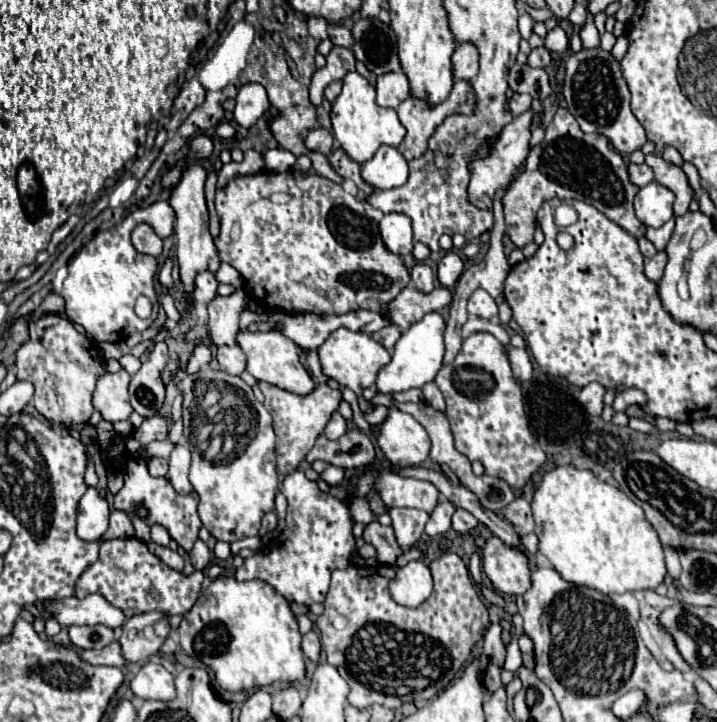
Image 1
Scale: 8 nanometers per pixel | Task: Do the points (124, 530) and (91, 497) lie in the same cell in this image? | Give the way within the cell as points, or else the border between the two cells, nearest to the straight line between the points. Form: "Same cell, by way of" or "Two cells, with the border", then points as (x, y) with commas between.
Two cells, with the border (101, 541), (104, 532), (108, 530), (109, 517), (111, 514), (111, 509), (113, 507)

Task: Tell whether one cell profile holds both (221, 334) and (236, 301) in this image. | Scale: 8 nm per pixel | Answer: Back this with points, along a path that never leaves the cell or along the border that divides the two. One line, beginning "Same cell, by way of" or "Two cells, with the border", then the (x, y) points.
Same cell, by way of (229, 318)

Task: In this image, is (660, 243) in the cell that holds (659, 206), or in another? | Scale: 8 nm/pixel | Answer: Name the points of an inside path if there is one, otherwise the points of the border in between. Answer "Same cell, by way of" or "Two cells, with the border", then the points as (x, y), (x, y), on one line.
Two cells, with the border (647, 227), (660, 228), (662, 224), (665, 224), (666, 222), (668, 222), (668, 220), (670, 220), (670, 218), (674, 217)

